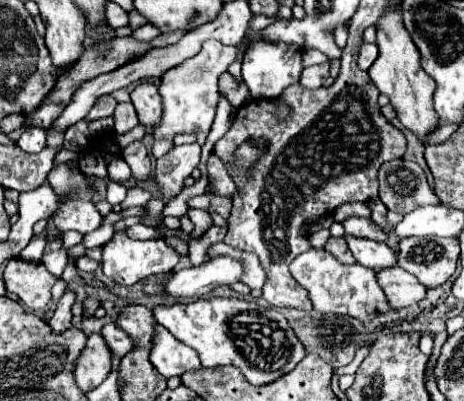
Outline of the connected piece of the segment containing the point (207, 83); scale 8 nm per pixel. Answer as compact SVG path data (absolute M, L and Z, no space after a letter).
M207 41L207 43L203 43L203 49L195 55L195 57L191 57L191 59L185 59L181 65L177 65L177 67L171 67L171 69L167 69L163 75L161 75L161 79L159 79L159 95L161 95L161 103L163 103L163 113L161 113L161 121L153 127L153 133L151 133L151 137L153 137L153 141L159 141L159 139L169 139L169 141L173 141L173 137L175 135L185 135L185 133L193 133L193 135L197 135L198 143L202 146L204 145L207 135L209 135L209 131L211 131L211 125L213 125L213 119L215 119L215 109L217 109L217 103L219 103L219 97L221 97L221 91L219 91L219 77L229 69L229 65L233 63L233 61L237 61L241 55L243 55L243 47L245 47L245 43L241 45L241 47L227 47L227 45L223 45L223 43L219 43L219 41Z

